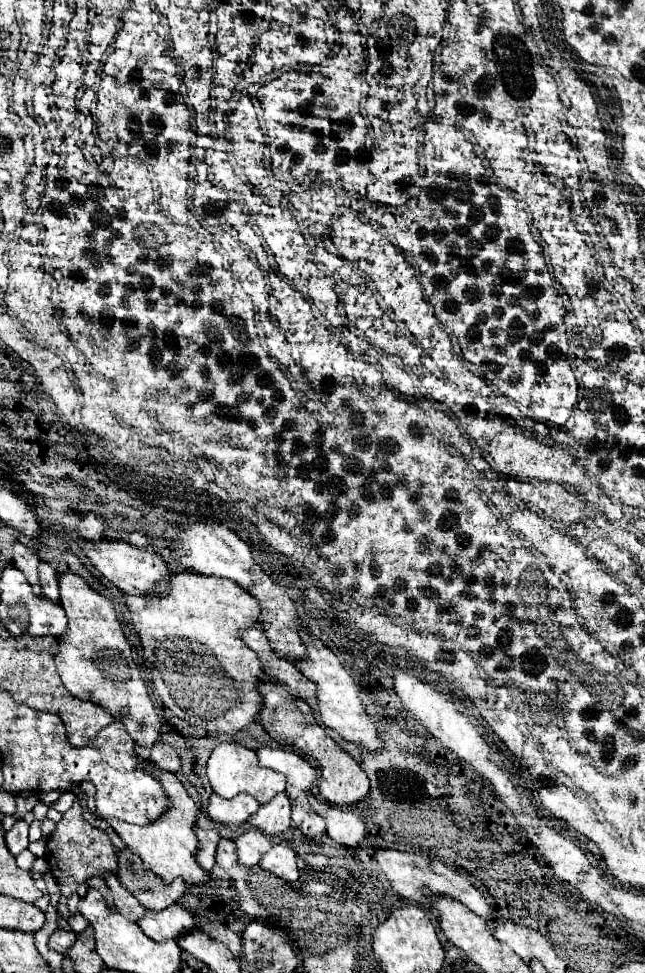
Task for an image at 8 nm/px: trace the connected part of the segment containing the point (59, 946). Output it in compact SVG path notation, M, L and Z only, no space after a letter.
M54 930L50 936L50 948L64 954L64 950L68 950L68 946L72 946L72 942L76 940L76 934L72 930Z

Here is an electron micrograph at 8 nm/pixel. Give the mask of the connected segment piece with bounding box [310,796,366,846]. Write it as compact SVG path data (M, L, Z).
M310 796L310 806L314 808L316 814L320 814L326 822L326 834L342 844L342 846L358 846L360 840L366 836L366 830L364 830L364 822L348 812L348 810L342 810L338 806L330 806L314 796Z

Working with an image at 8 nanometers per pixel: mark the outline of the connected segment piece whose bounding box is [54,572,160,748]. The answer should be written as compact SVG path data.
M72 572L58 574L58 586L68 626L58 638L60 652L54 656L54 662L64 688L80 700L94 702L108 710L114 720L126 726L128 736L138 742L138 746L152 748L154 742L160 740L160 718L150 702L140 670L132 660L132 650L122 632L122 624L116 618L114 604Z

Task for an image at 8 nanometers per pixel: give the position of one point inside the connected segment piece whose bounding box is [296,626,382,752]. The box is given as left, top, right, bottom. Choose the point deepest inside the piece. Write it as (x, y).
(341, 710)

